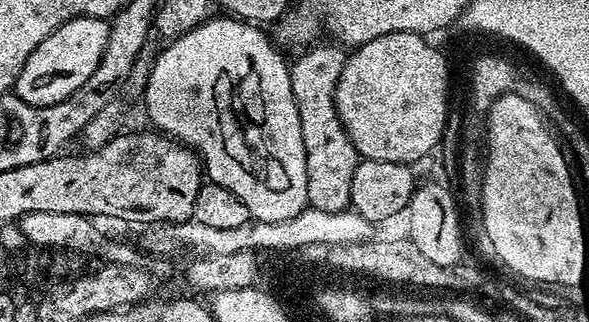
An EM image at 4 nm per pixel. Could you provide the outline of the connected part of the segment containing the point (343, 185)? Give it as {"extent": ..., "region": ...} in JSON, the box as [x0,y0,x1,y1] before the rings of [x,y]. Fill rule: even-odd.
{"extent":[289,42,359,212],"region":[[[321,42],[316,46],[306,47],[298,56],[301,57],[297,61],[292,61],[289,77],[303,130],[303,150],[307,158],[308,207],[327,212],[344,212],[350,207],[351,178],[355,178],[359,163],[355,146],[349,141],[341,119],[337,117],[337,103],[333,97],[347,52],[336,43]]]}

